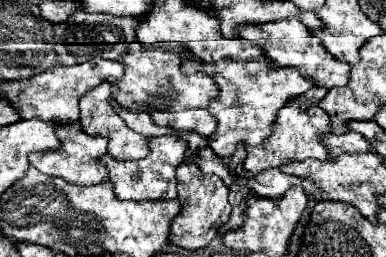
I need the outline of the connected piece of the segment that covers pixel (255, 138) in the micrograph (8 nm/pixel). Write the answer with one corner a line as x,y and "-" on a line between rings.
258,58
252,62
202,62
200,60
184,60
184,72
204,72
210,74
220,86
220,96
212,102
210,112
218,120
216,132
208,138
208,146
218,156
232,156
238,144
264,144
272,134
272,124
276,124
276,112
288,104
288,100
304,94
312,88
312,80
300,76
296,68
272,68
268,60

